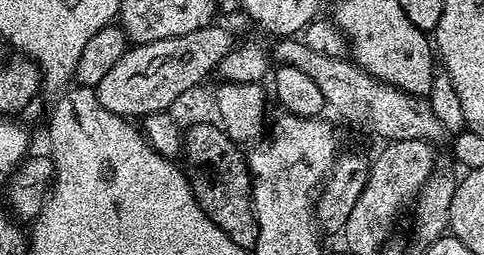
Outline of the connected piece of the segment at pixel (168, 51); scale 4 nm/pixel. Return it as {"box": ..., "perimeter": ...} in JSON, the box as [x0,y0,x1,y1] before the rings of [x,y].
{"box":[97,23,237,119],"perimeter":[[[212,23],[189,35],[177,35],[169,39],[157,39],[144,45],[132,44],[121,59],[105,74],[97,86],[99,102],[105,111],[113,111],[118,117],[144,119],[154,113],[166,113],[177,98],[189,88],[202,86],[206,77],[218,70],[219,64],[237,44],[225,26]]]}

